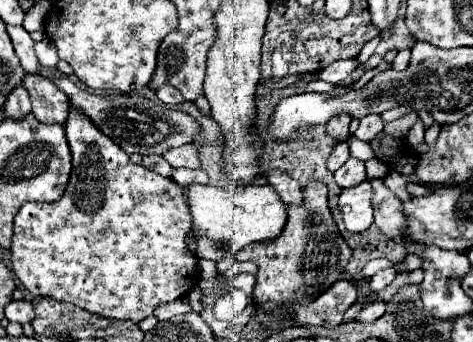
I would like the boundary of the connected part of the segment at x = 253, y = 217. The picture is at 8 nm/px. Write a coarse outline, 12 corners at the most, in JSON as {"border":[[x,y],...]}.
{"border":[[190,186],[196,256],[278,238],[288,218],[272,186]]}

